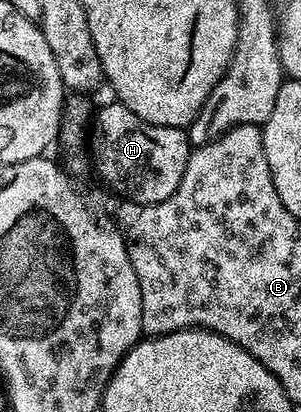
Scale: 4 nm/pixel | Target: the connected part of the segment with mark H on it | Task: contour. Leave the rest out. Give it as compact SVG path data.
M116 101L98 111L96 108L91 119L91 147L92 143L91 167L93 163L98 177L115 194L136 205L167 201L179 189L179 181L183 181L191 150L189 136L182 128L151 125Z

